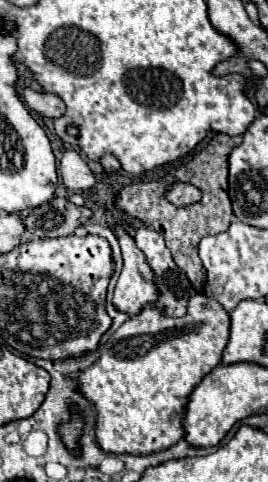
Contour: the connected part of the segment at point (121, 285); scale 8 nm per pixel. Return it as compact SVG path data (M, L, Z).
M114 225L114 233L120 241L124 265L114 287L112 305L132 317L136 311L156 299L156 287L152 287L152 271L148 271L148 263L142 251L134 245L134 239L126 235L122 225Z

